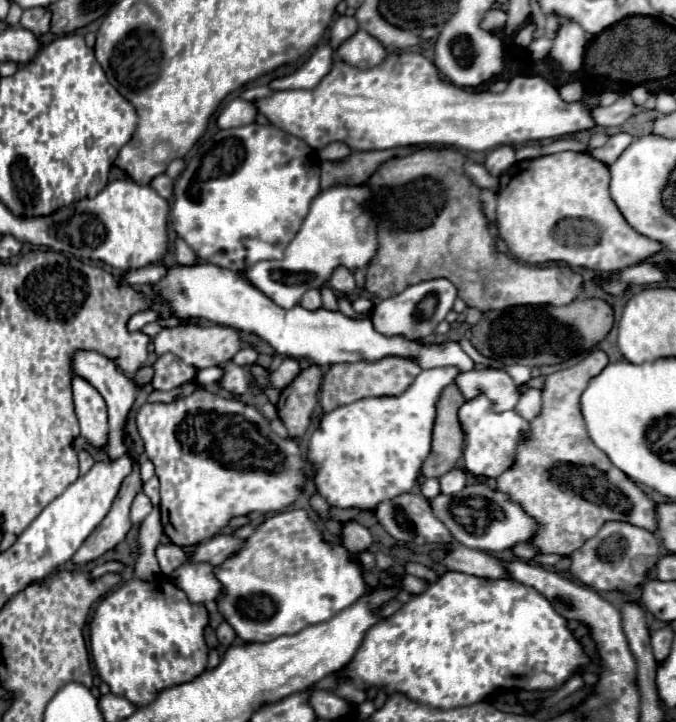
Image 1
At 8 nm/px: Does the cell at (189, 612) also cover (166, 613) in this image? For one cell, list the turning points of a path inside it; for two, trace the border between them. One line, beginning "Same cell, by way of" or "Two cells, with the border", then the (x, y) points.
Same cell, by way of (182, 609)

